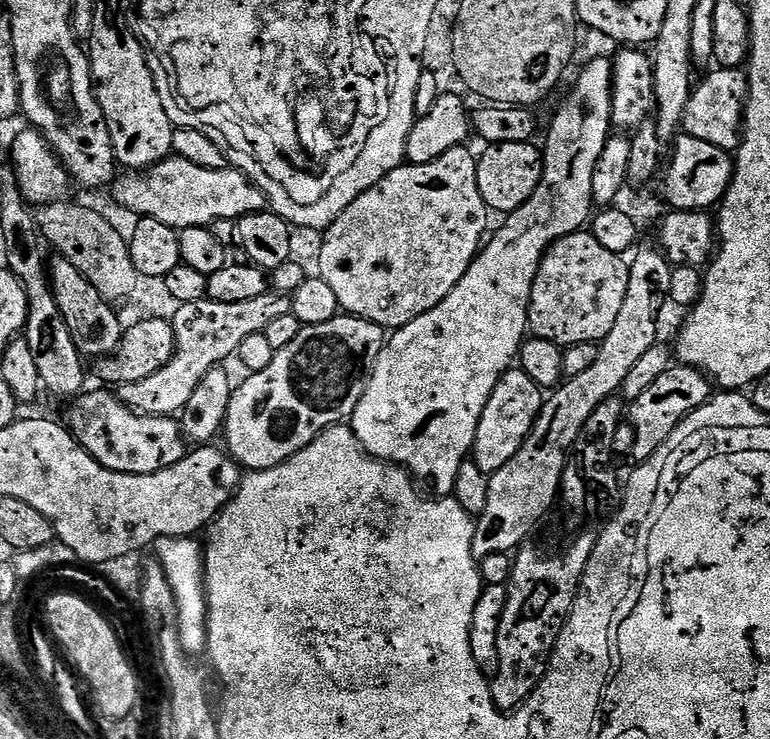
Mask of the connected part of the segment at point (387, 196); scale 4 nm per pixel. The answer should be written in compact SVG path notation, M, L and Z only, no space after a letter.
M461 146L442 154L442 158L438 158L434 162L426 162L425 164L405 162L393 167L390 174L383 176L377 184L370 186L370 190L361 194L353 204L346 206L344 213L323 233L324 241L320 244L320 272L318 272L318 276L319 279L326 282L326 286L330 286L330 290L334 290L341 309L347 315L369 320L385 330L395 330L414 322L414 318L434 310L434 306L438 306L438 302L442 302L442 298L446 298L446 294L450 294L450 290L454 290L454 286L458 286L458 282L462 282L462 274L466 274L466 270L476 258L476 253L485 243L486 233L489 231L488 216L490 217L490 209L484 205L484 199L478 190L477 157L471 156L467 152L468 150L467 147Z

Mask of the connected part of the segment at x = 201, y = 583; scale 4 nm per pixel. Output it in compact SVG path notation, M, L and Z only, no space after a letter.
M161 536L154 545L155 559L160 561L162 570L174 590L176 619L174 627L180 634L185 652L203 653L208 643L208 598L204 579L204 553L199 539L183 536Z

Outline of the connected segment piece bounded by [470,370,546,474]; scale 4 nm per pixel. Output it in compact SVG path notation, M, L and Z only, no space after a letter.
M519 370L505 372L498 386L494 386L494 394L490 394L486 410L482 410L478 434L472 443L471 463L476 464L478 470L489 474L502 470L502 466L506 466L506 462L518 454L522 442L526 442L545 399L545 393L536 385L534 378Z

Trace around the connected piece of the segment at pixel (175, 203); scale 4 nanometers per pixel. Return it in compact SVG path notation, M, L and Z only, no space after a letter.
M175 154L147 169L146 174L132 170L121 175L111 185L110 192L116 195L117 202L126 211L133 212L133 217L149 216L177 230L207 228L215 225L215 220L235 222L250 212L263 212L266 208L264 191L256 187L244 173L237 172L231 166L206 170Z

